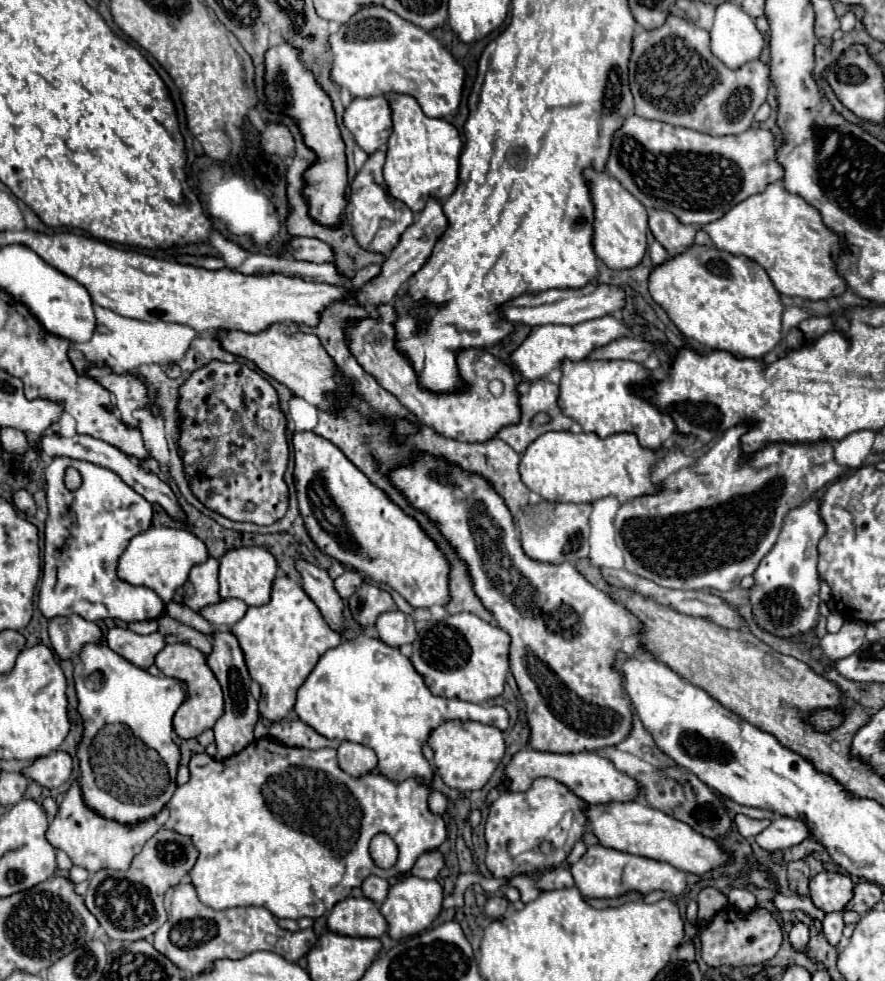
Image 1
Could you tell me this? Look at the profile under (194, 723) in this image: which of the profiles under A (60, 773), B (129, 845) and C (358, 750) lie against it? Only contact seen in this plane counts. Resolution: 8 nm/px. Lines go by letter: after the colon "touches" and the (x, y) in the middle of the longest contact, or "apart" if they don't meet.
A: apart
B: apart
C: apart

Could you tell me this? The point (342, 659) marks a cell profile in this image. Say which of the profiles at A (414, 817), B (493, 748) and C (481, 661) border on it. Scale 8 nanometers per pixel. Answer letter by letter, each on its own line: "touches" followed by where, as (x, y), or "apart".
A: touches (402, 780)
B: touches (464, 721)
C: touches (440, 696)

